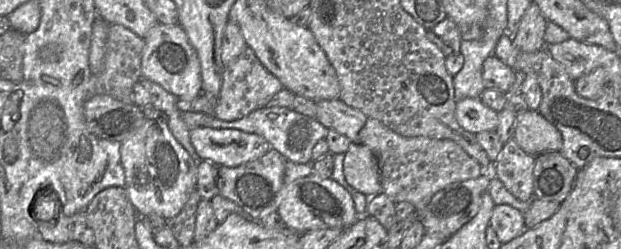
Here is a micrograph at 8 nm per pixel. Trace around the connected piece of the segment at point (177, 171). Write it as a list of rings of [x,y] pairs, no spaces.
[[[165,117],[145,118],[134,133],[121,143],[121,164],[129,200],[140,216],[158,214],[163,218],[176,216],[189,195],[197,189],[197,166],[186,149],[170,131]]]

